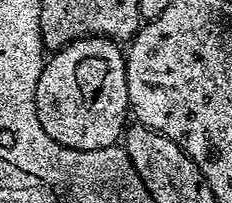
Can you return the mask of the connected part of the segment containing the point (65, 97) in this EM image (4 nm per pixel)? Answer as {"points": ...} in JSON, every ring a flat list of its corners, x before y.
{"points":[[88,36,51,53,38,78,36,109,42,130,62,146,74,150,113,147,125,135,124,119,130,116,125,49,106,36]]}

